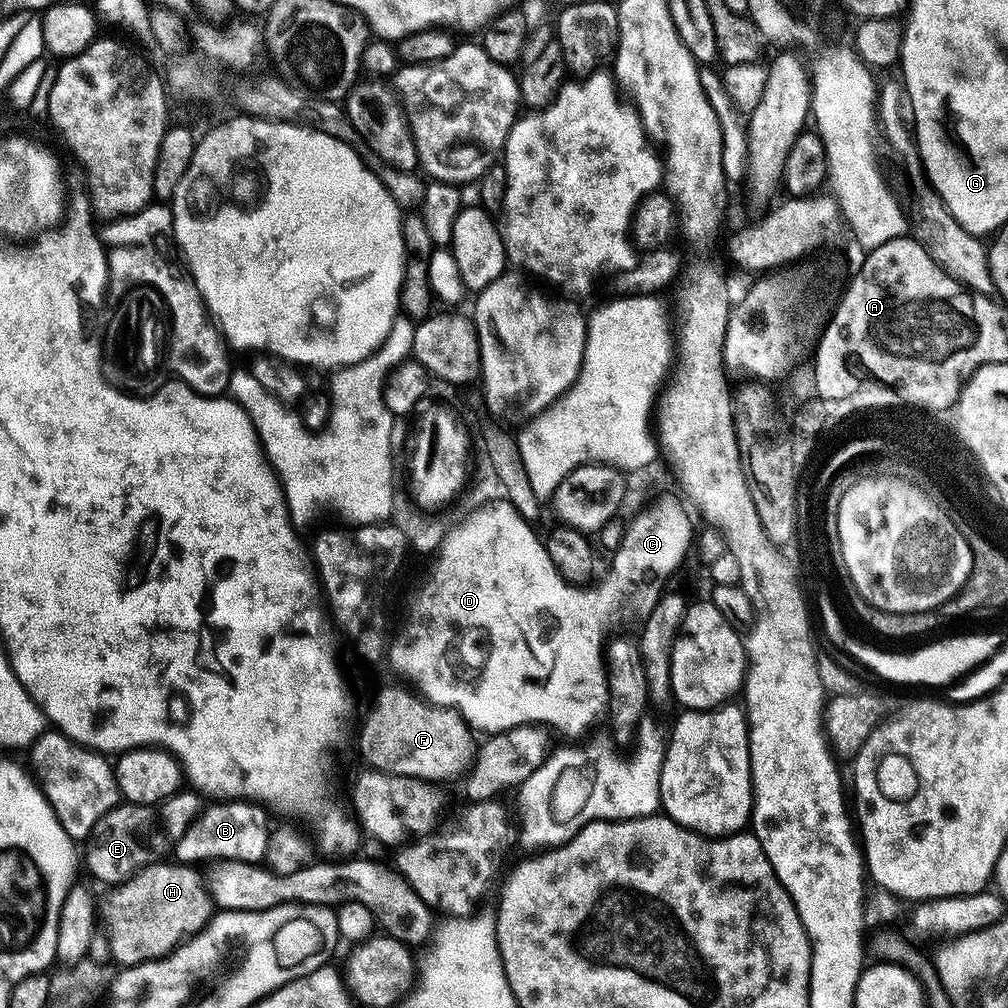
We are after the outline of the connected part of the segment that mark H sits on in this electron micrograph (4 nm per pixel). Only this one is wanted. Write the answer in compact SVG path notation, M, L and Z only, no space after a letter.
M183 862L151 864L135 872L130 879L109 887L100 900L98 920L110 942L112 960L120 966L160 960L183 944L189 936L201 932L214 915L212 899L195 867Z

